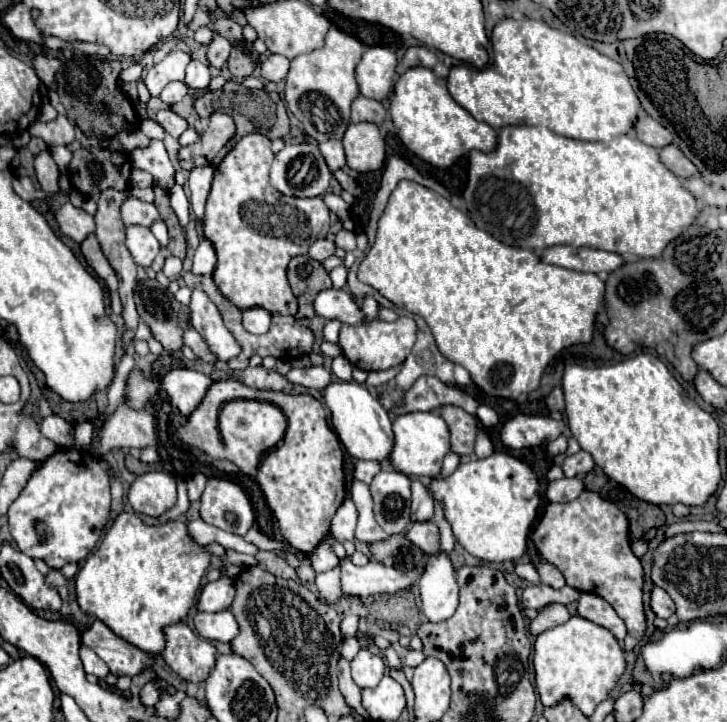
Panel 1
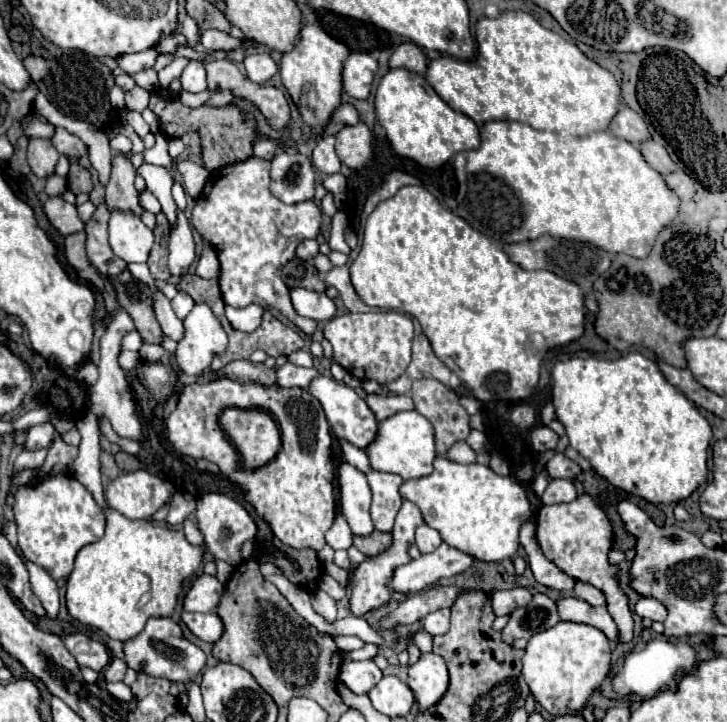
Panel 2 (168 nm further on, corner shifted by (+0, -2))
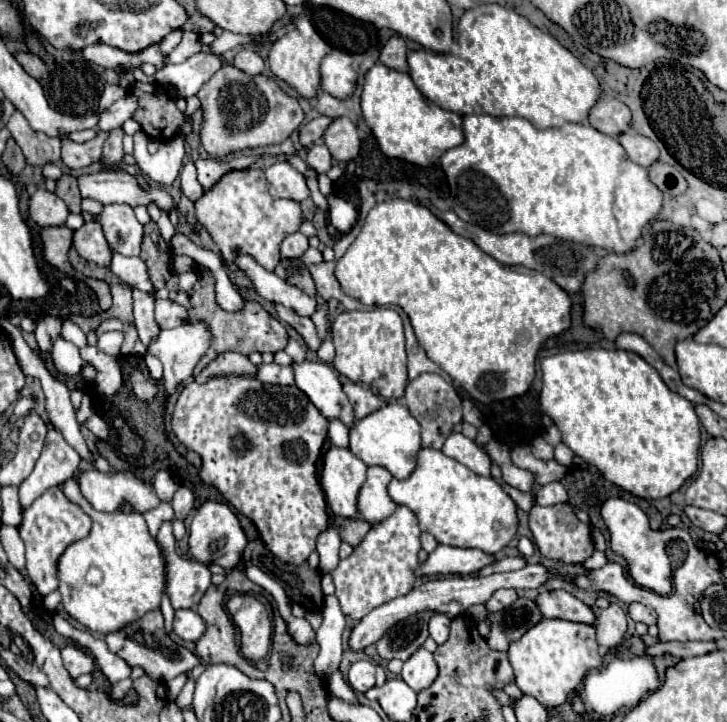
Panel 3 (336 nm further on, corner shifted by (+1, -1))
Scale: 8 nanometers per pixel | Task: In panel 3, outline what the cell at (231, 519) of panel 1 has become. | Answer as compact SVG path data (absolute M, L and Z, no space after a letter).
M204 501L200 505L200 509L196 511L192 523L190 523L190 555L204 563L204 565L210 565L210 563L216 563L220 567L224 567L226 571L234 569L240 559L242 559L242 551L246 547L246 533L244 529L240 527L240 521L238 517L234 515L234 511L226 505L226 503L218 503L218 501Z

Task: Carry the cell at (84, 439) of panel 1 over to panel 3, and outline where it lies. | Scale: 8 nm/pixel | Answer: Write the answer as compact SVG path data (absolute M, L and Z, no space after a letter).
M50 427L44 443L44 451L36 461L34 471L20 483L20 503L28 507L36 497L40 497L48 487L62 485L66 479L72 477L74 469L80 463L80 455L76 449L66 443L66 439Z

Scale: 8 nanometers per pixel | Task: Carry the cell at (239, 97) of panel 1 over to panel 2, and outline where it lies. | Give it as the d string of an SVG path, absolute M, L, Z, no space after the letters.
M153 92L149 100L149 108L159 118L159 132L165 138L181 138L187 132L197 132L201 136L205 156L211 156L211 164L205 164L207 170L219 170L223 166L243 162L251 156L253 138L255 138L253 120L249 114L243 114L233 104L223 108L209 108L205 104L199 108L189 108L183 106L177 98L167 98L161 92Z

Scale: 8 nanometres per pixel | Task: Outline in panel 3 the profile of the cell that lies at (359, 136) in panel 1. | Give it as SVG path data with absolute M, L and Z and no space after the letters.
M338 117L330 123L330 127L324 133L324 143L328 145L332 157L340 163L352 161L360 151L356 125L348 117Z

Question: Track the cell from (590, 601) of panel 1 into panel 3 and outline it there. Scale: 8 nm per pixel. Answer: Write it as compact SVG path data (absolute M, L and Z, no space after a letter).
M542 591L536 597L536 603L538 603L544 617L596 625L594 609L588 607L586 603L582 603L580 599L576 599L568 591Z

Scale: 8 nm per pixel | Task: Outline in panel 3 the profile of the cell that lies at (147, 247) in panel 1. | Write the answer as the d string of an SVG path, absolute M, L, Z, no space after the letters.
M106 205L100 213L100 223L104 227L104 235L106 235L112 251L126 255L126 257L140 255L144 225L136 219L132 207Z

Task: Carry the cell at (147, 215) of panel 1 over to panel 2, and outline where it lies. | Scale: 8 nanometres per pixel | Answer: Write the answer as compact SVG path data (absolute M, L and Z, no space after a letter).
M123 152L113 154L111 158L111 178L105 186L105 202L111 210L131 210L141 214L143 208L139 204L139 192L133 186L135 168Z

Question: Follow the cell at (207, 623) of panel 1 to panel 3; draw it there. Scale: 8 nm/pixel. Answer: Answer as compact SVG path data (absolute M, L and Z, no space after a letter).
M178 609L174 617L174 633L184 641L198 641L206 631L204 619L192 609Z

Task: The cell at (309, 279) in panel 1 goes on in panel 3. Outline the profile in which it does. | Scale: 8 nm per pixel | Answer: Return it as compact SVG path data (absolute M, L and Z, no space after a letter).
M282 259L274 271L278 277L288 281L290 285L302 289L308 295L316 295L316 285L312 283L312 275L308 267L300 259Z

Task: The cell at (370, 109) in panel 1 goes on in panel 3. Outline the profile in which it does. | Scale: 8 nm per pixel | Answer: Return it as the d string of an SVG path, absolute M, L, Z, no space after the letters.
M320 115L320 117L312 119L308 125L304 125L304 127L300 129L300 143L302 143L304 147L308 147L308 145L320 141L330 123L332 123L332 117L326 117L326 115Z

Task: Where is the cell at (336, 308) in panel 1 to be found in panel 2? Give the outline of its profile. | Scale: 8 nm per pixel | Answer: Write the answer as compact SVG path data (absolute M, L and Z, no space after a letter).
M291 288L289 298L299 316L305 316L317 322L329 320L335 316L335 302L327 294L311 292L305 288Z

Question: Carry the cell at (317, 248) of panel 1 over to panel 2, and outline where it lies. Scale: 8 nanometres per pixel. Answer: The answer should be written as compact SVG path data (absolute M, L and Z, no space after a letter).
M303 240L303 242L297 246L297 250L295 250L295 254L297 254L301 260L313 260L313 258L317 256L317 252L319 252L317 240Z

